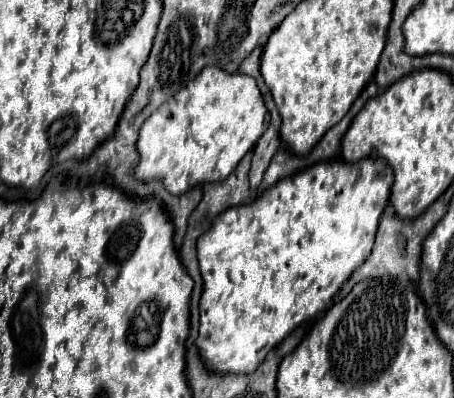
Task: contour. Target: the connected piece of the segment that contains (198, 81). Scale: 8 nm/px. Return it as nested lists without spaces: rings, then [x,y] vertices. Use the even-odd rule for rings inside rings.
[[[204,67],[200,75],[174,95],[164,107],[158,107],[140,129],[136,143],[138,163],[132,175],[140,181],[160,181],[172,195],[182,195],[202,183],[224,181],[240,163],[240,159],[256,145],[266,129],[266,105],[256,81],[248,75],[226,73],[220,67]]]

